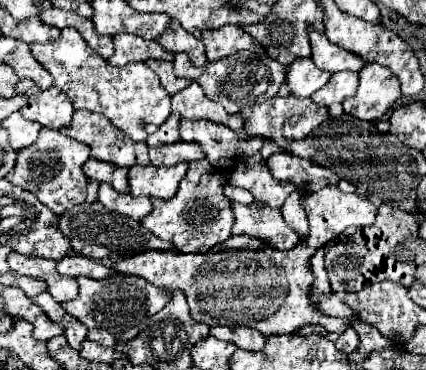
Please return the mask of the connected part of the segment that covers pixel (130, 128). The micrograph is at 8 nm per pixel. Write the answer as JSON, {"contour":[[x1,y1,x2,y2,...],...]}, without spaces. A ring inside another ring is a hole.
{"contour":[[64,28,56,40,46,44,30,44,32,56,52,74,54,86,60,88,74,108,86,108,90,112,104,114,116,128,128,134,132,140,146,140,146,124,160,126,170,114,170,94,162,88,156,72,144,62,128,62,122,68,106,64,76,32,76,28]]}

